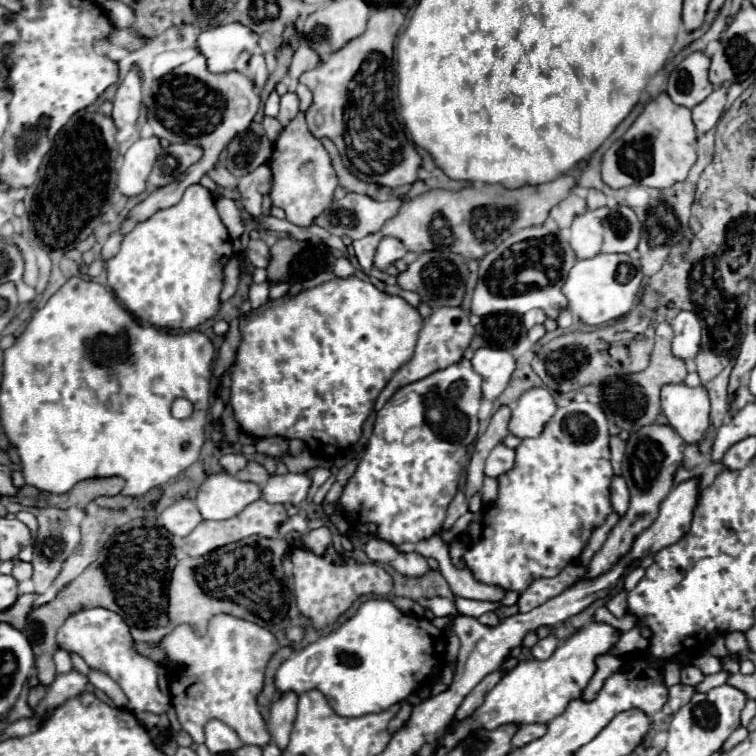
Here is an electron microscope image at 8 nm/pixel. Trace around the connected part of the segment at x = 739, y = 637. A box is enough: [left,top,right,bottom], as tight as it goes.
[726,632,748,652]

